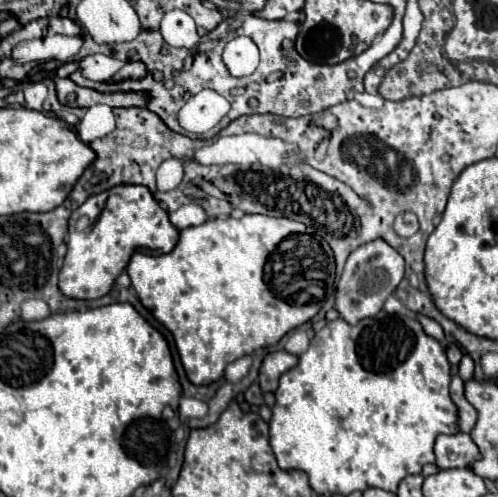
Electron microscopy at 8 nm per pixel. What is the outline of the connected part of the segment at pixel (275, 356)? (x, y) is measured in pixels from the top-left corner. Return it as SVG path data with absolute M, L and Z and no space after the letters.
M277 351L277 353L269 353L259 369L259 385L263 389L263 393L267 391L277 391L277 383L279 377L297 365L297 357L287 353L287 351Z

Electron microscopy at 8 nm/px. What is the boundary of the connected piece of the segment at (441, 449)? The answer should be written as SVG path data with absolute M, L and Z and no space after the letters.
M465 433L439 435L435 441L435 457L439 469L469 469L479 459L479 449Z

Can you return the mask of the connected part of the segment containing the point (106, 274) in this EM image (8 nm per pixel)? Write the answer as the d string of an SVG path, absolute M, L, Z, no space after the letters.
M117 185L91 195L71 213L67 233L67 255L59 273L59 289L71 299L99 299L107 295L115 279L125 271L131 255L139 249L171 253L179 241L179 231L169 221L167 211L143 185Z

